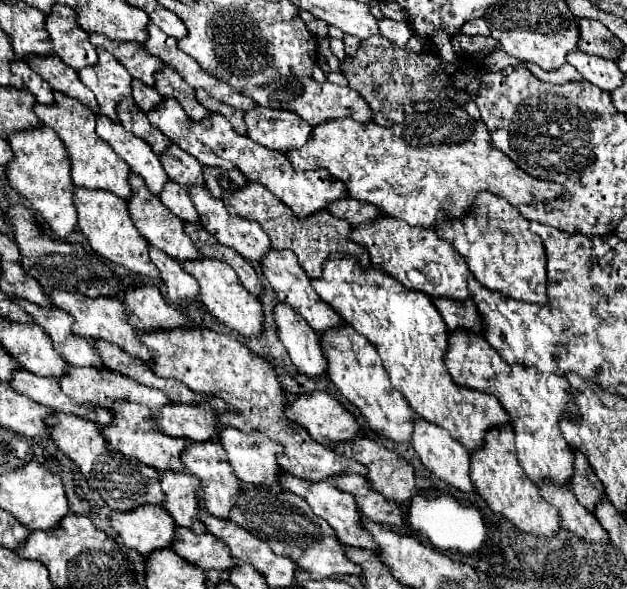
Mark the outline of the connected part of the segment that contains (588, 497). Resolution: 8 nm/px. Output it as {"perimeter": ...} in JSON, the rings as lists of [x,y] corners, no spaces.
{"perimeter":[[[571,447],[571,451],[575,455],[575,461],[573,461],[573,475],[571,475],[571,483],[569,485],[571,485],[577,501],[585,509],[593,511],[595,505],[599,503],[599,499],[605,497],[603,485],[597,479],[597,475],[593,473],[593,469],[591,469],[589,461],[583,457],[583,453],[579,449],[575,449],[575,447]]]}

